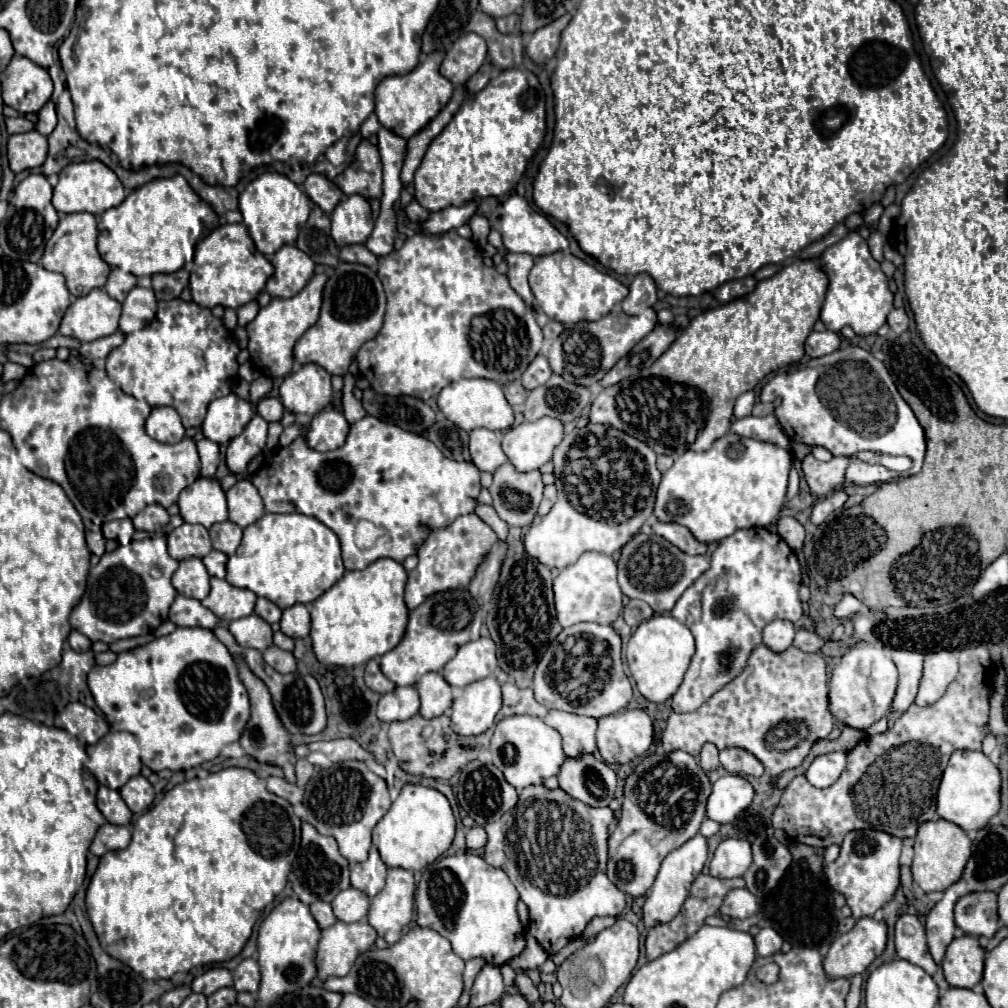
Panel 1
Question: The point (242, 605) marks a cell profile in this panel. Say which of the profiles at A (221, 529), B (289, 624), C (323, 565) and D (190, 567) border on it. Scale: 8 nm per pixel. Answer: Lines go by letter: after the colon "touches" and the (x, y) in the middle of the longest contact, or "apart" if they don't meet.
A: apart
B: apart
C: touches (241, 587)
D: touches (209, 589)

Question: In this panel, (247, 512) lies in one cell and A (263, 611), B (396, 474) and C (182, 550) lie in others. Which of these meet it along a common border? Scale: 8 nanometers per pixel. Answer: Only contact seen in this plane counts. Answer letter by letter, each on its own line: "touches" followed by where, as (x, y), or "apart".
A: apart
B: touches (258, 492)
C: apart

